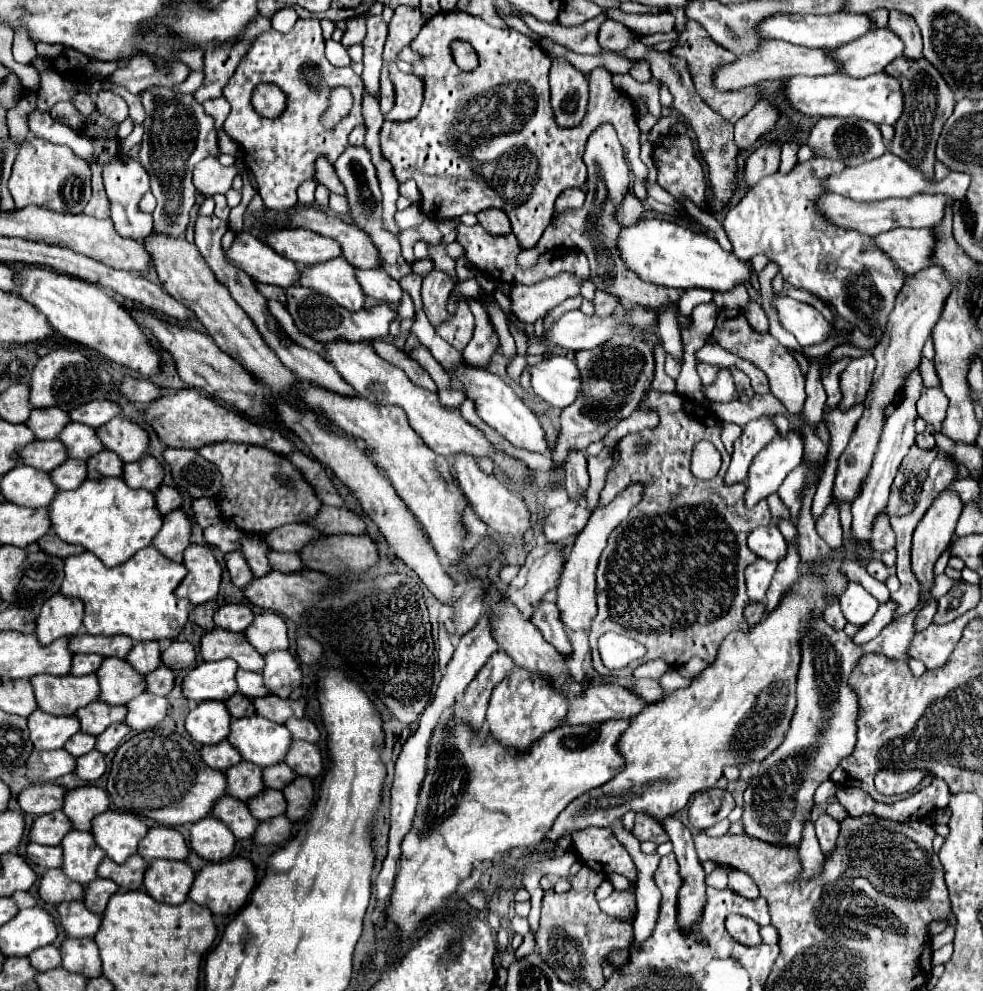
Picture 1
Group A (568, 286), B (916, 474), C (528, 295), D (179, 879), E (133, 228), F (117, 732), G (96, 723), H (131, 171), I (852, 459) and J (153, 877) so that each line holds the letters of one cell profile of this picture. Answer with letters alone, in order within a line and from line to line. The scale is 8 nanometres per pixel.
A C
B
D J
E H
F
G
I

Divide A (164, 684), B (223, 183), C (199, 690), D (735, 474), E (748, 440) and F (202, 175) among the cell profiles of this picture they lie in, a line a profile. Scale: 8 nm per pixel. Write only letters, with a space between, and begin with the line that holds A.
A
B F
C
D E

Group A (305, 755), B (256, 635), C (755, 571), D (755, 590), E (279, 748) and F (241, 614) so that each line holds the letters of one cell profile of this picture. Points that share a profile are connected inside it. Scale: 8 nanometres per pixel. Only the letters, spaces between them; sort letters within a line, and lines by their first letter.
A
B
C D
E
F

